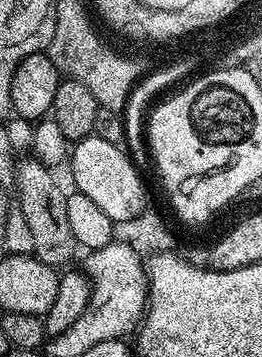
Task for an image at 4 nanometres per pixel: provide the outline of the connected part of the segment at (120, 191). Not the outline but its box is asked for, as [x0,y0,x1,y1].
[67,133,147,224]

